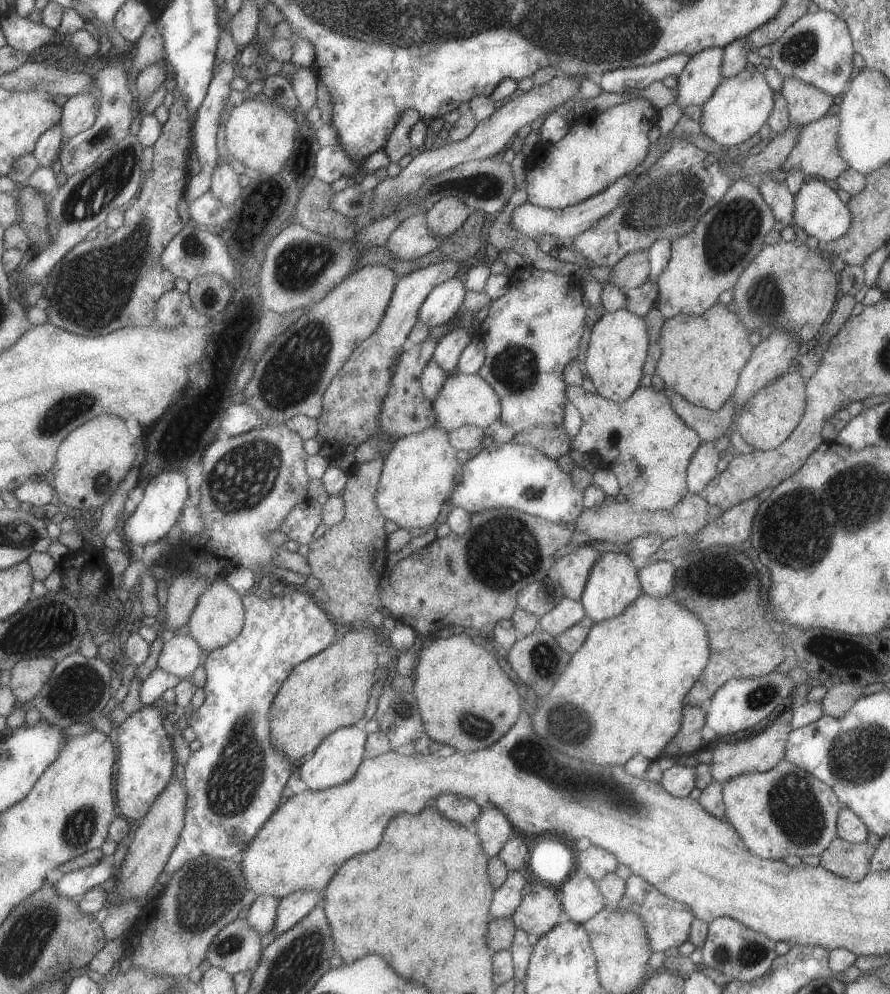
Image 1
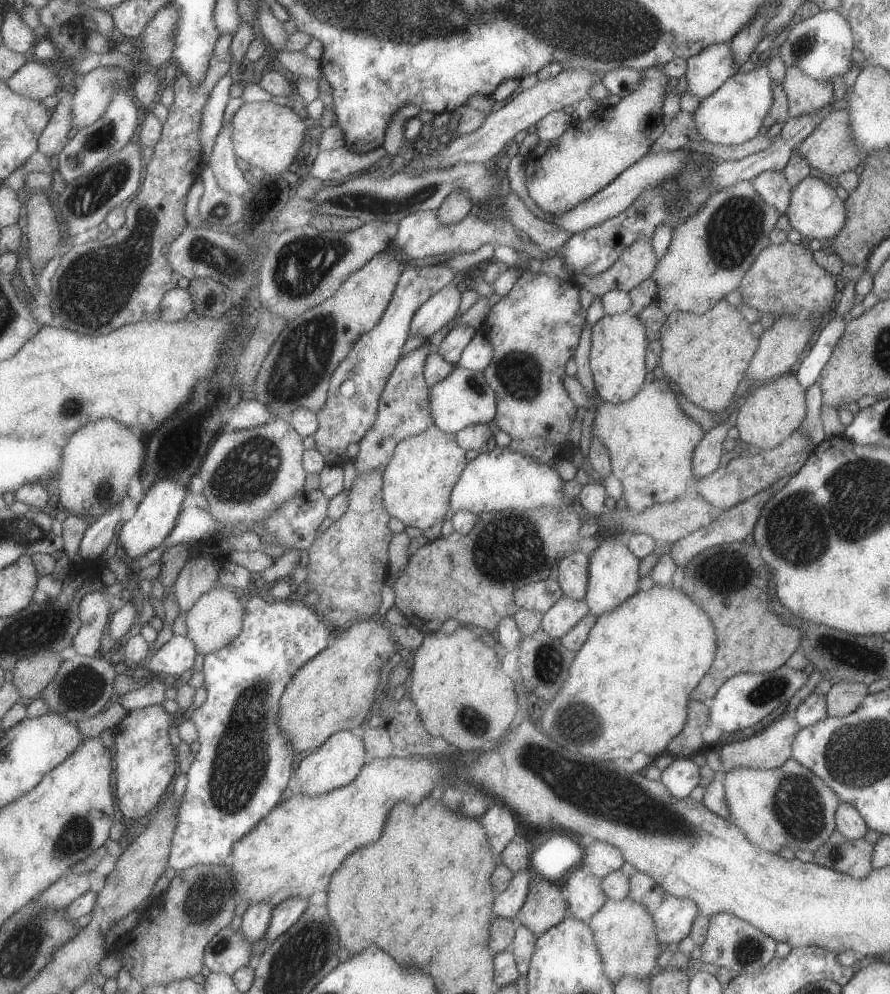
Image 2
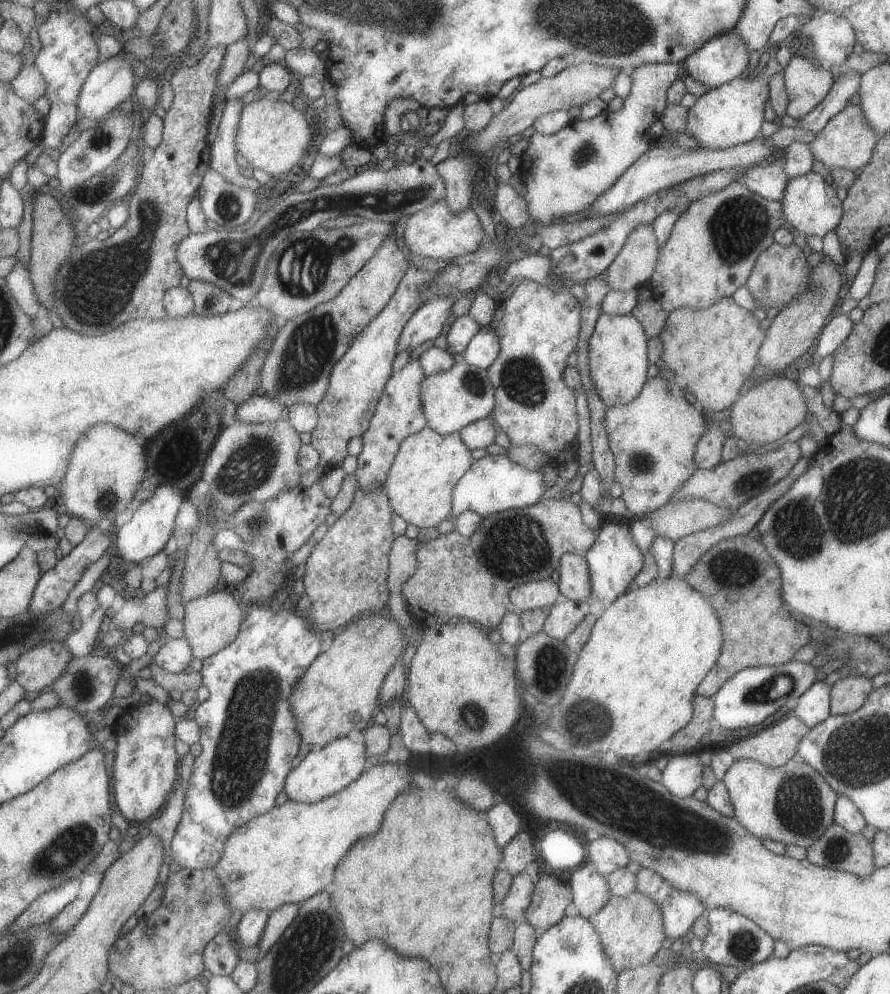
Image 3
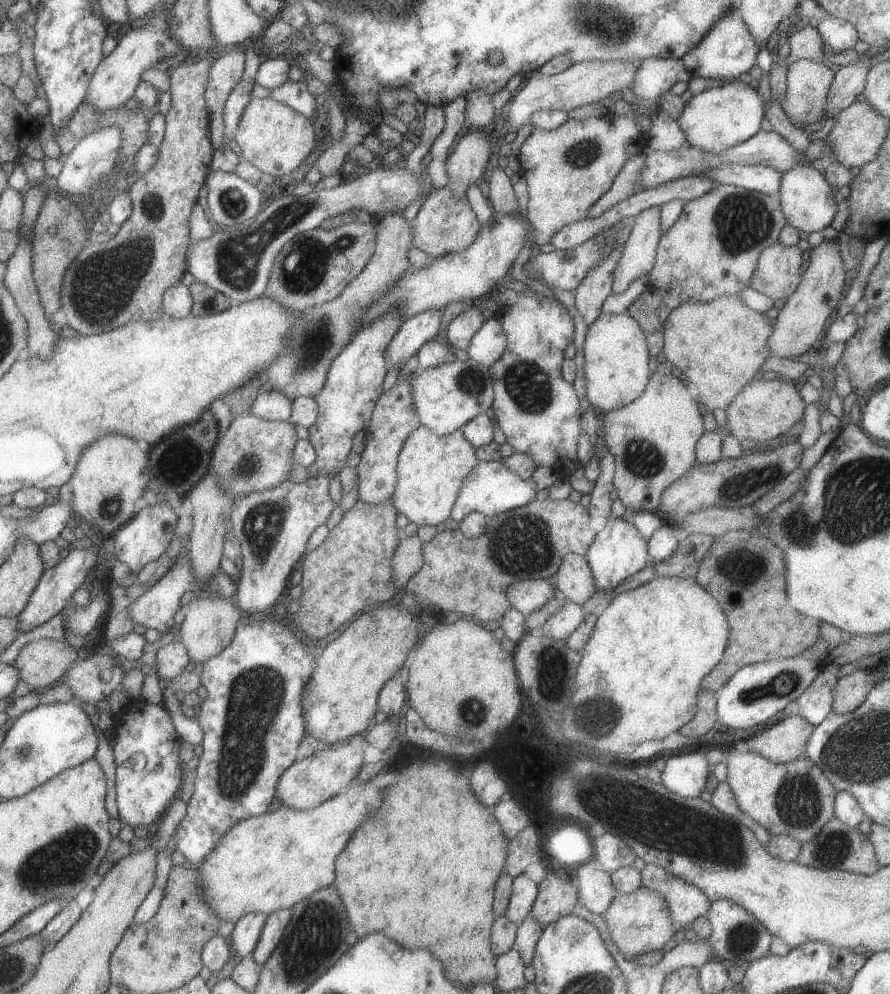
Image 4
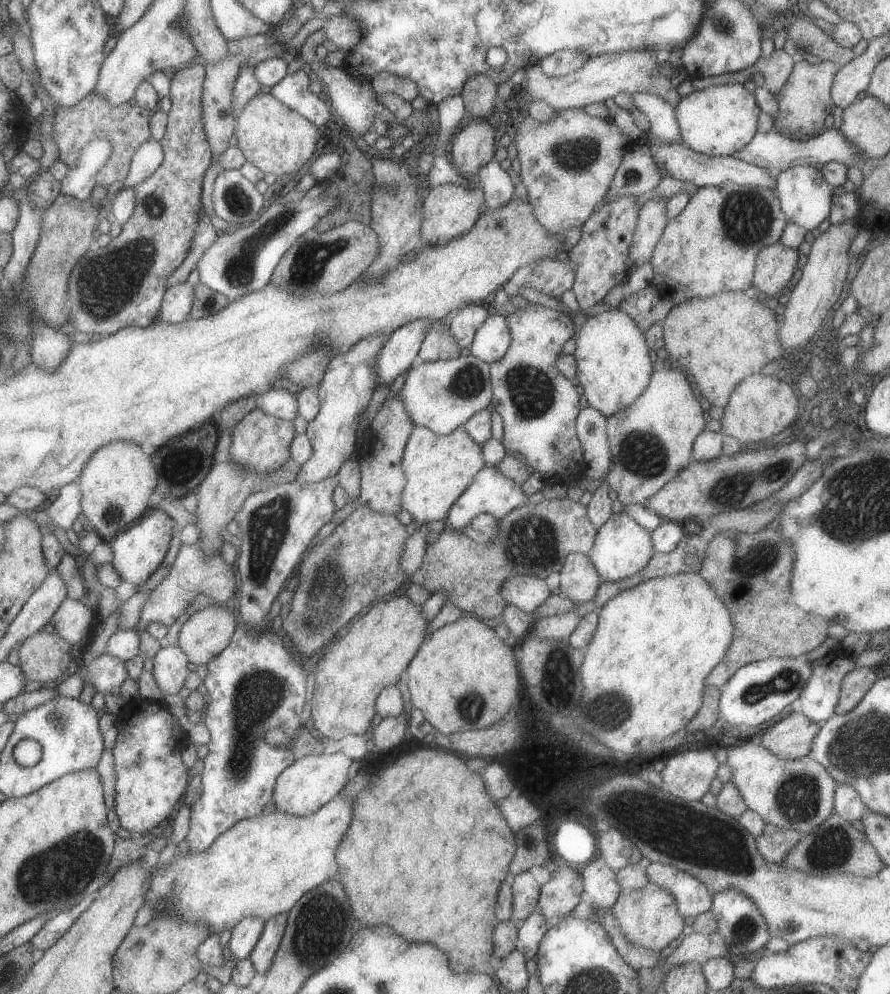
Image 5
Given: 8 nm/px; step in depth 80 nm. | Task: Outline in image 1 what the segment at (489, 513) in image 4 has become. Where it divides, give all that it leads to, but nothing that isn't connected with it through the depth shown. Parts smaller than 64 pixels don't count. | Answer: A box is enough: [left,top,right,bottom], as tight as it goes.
[448,443,582,523]

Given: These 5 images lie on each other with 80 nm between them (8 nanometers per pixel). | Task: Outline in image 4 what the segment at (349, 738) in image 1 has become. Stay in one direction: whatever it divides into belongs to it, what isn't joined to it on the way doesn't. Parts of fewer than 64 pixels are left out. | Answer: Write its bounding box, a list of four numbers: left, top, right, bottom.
[275,741,363,810]

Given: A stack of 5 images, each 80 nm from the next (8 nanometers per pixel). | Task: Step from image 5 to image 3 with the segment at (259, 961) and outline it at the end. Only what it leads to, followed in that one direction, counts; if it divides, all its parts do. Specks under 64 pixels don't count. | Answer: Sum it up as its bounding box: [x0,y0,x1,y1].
[259,903,298,957]

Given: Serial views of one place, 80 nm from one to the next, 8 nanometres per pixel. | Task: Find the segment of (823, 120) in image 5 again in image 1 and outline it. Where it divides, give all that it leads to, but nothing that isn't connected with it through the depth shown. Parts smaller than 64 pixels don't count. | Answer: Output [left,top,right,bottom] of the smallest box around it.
[780,77,832,126]

